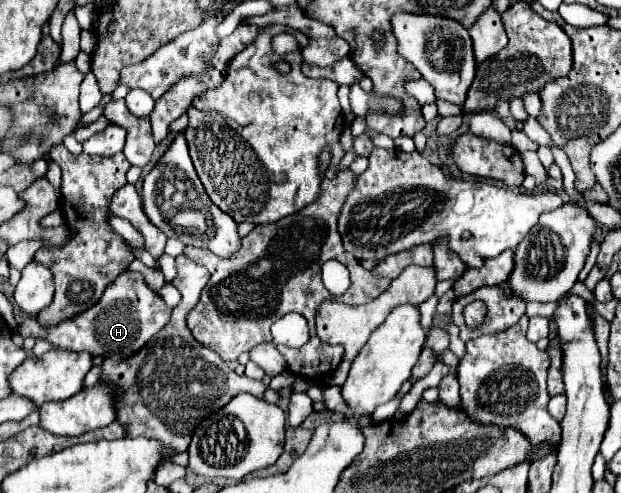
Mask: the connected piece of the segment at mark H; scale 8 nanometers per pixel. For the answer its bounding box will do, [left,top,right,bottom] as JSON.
[16,272,170,358]

